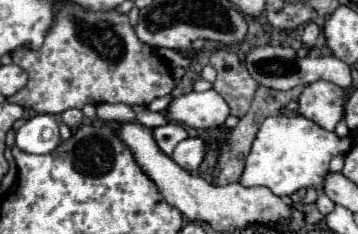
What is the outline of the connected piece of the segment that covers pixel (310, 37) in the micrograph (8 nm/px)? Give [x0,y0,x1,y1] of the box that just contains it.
[302,22,321,50]

